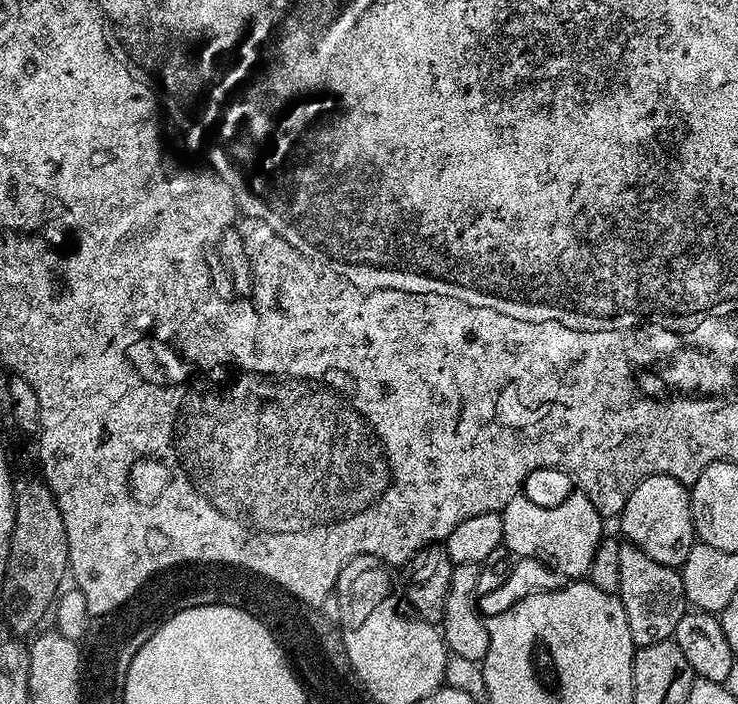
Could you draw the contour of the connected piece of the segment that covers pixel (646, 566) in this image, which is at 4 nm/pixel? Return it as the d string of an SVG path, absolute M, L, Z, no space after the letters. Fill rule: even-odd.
M624 542L618 550L618 578L622 582L618 595L626 610L626 622L630 622L633 645L645 648L654 646L654 642L673 639L678 622L682 622L686 611L679 571L662 562L654 562L650 554L642 554L642 550Z

